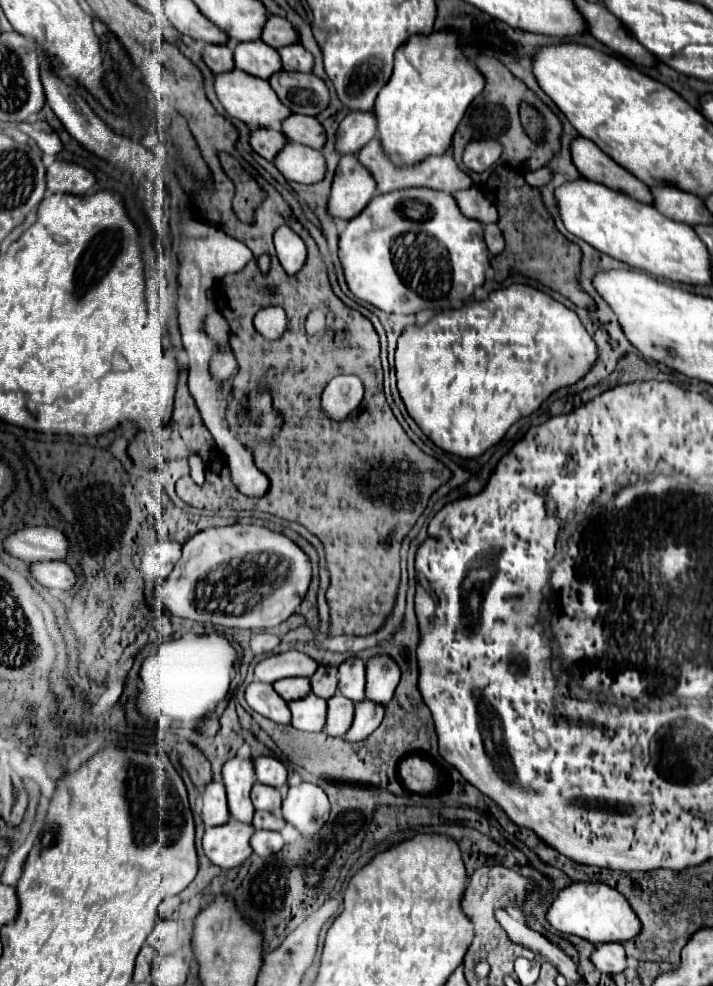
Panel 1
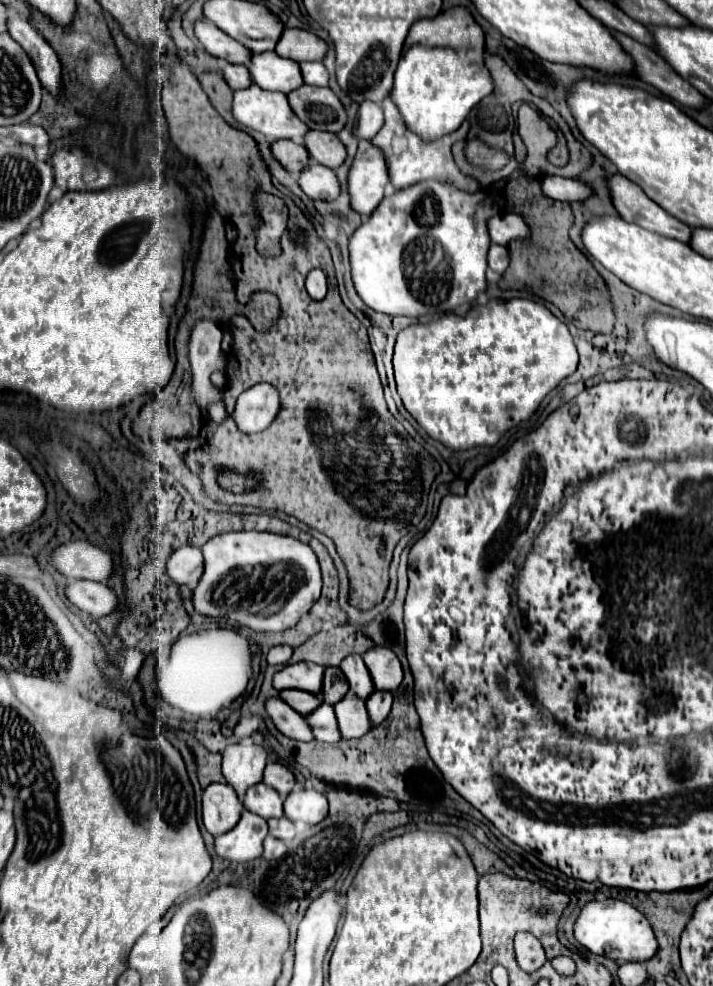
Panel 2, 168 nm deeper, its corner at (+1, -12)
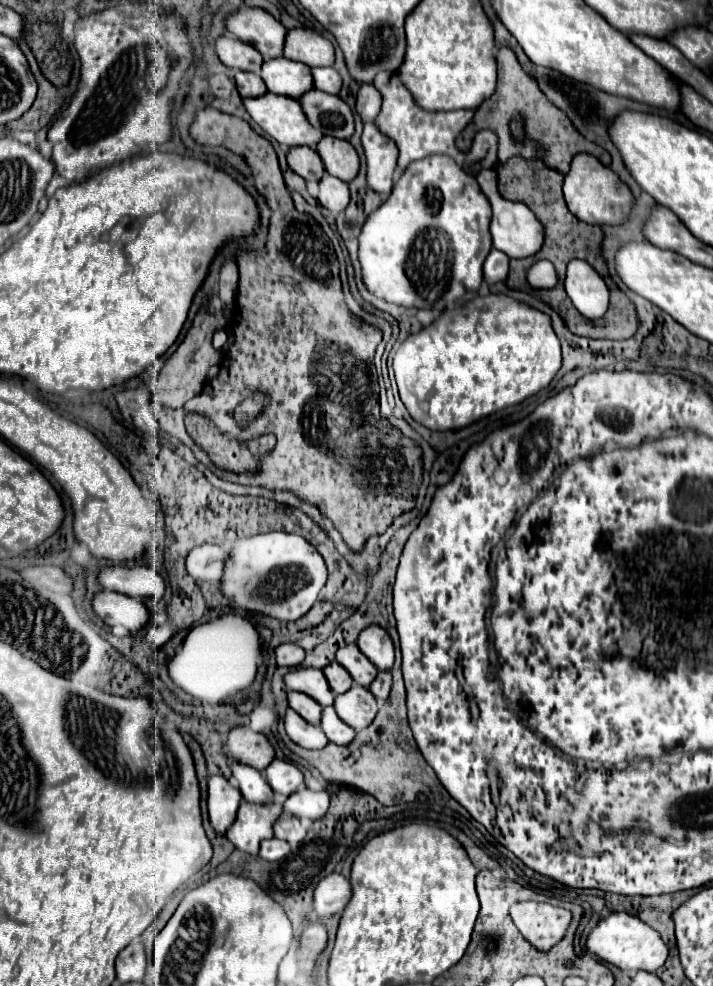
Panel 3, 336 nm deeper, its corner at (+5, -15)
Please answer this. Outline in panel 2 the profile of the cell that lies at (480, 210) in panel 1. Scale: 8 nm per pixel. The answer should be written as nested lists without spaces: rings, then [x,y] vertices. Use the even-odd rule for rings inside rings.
[[[506,213],[504,217],[496,215],[488,221],[488,233],[490,233],[492,243],[508,245],[510,239],[526,239],[528,237],[528,227],[518,215]]]

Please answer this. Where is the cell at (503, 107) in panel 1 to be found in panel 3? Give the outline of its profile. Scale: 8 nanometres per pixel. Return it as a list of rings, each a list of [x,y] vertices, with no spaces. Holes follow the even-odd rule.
[[[496,56],[496,62],[498,62],[498,88],[488,100],[484,100],[478,106],[474,120],[466,126],[466,130],[458,138],[458,148],[466,148],[478,130],[488,128],[488,130],[494,130],[498,136],[500,162],[506,162],[508,158],[518,156],[518,154],[524,158],[536,158],[538,146],[540,146],[540,154],[544,154],[546,164],[562,174],[566,174],[570,170],[570,160],[578,152],[590,152],[596,158],[600,158],[602,164],[610,166],[610,154],[604,148],[592,144],[590,140],[584,140],[584,136],[580,136],[580,132],[576,132],[576,128],[568,120],[568,116],[564,116],[564,112],[560,112],[560,108],[556,108],[554,104],[548,104],[548,100],[544,100],[544,94],[540,92],[536,80],[532,80],[532,76],[528,76],[522,70],[516,56]],[[514,114],[516,116],[520,114],[520,118],[524,122],[526,138],[522,142],[514,142],[512,134],[510,134],[510,122],[512,122]]]

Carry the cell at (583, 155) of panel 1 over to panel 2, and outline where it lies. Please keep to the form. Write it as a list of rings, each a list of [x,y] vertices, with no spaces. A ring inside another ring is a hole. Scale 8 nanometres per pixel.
[[[618,173],[610,175],[606,183],[608,183],[612,205],[616,207],[616,211],[624,221],[636,223],[664,237],[680,239],[684,243],[690,239],[692,229],[686,223],[672,217],[670,213],[666,213],[660,205],[656,205],[648,195],[642,193],[642,189],[636,183],[628,181]]]

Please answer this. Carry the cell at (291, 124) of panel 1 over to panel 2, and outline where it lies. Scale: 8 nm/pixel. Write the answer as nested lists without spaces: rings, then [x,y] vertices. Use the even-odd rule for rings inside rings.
[[[308,131],[304,137],[304,147],[308,149],[312,159],[330,169],[336,169],[346,157],[346,149],[338,141],[338,137],[326,131]]]

